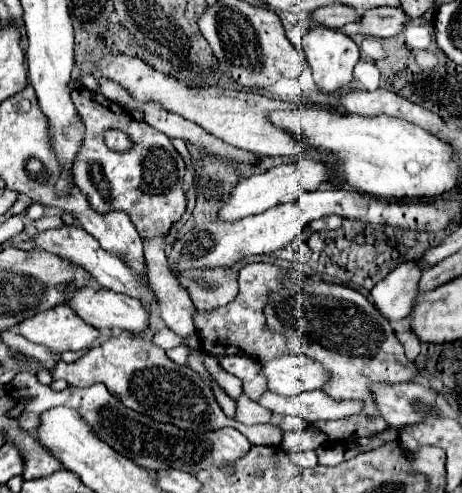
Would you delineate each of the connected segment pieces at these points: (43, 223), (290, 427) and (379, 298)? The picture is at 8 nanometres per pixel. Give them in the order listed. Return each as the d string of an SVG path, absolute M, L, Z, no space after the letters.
M42 217L42 219L34 221L32 225L34 225L34 229L36 229L38 233L42 233L42 231L46 231L46 229L58 229L58 227L62 225L62 221L60 221L60 217Z
M292 415L292 417L284 417L280 427L282 427L282 431L300 431L300 429L306 427L306 423L304 423L300 417Z
M418 257L400 263L370 291L376 309L380 309L380 313L384 313L384 317L388 317L390 321L408 317L420 293L418 283L422 273L424 267L420 265Z

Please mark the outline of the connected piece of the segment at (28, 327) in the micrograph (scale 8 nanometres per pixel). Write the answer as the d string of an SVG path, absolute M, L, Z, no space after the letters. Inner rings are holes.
M58 305L48 311L36 313L18 329L20 335L24 335L28 341L46 345L54 353L64 353L68 349L86 349L100 335L96 327L82 321L68 305Z

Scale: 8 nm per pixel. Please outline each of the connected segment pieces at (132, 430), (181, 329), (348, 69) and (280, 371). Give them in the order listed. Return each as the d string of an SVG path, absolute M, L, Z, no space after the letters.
M22 371L14 377L10 385L6 385L8 393L22 401L24 397L32 397L30 403L26 403L24 413L20 415L20 423L24 423L24 429L34 431L40 419L40 413L46 409L66 405L70 409L76 409L82 413L82 417L92 425L92 429L100 435L100 439L108 441L118 453L124 457L136 461L140 467L150 469L150 471L162 471L162 469L180 469L186 473L198 473L202 469L210 467L222 467L228 473L232 473L232 465L248 453L252 443L236 429L224 427L218 431L184 431L176 429L170 423L158 423L150 417L144 417L142 413L136 413L128 407L124 407L104 385L92 385L88 389L78 389L78 387L66 387L64 391L52 391L48 385L42 385L34 373Z
M164 237L150 239L144 257L148 263L148 279L150 285L158 293L158 313L168 329L172 329L178 337L186 339L194 333L192 325L192 301L188 293L178 285L176 277L168 273L168 261L164 255Z
M314 27L308 37L306 37L306 45L304 45L304 55L310 63L310 69L312 69L312 75L314 75L314 81L316 85L320 87L322 93L336 93L340 89L346 89L350 87L352 83L352 69L354 65L358 63L358 47L356 43L344 35L342 31L336 31L336 29L324 29L324 27Z
M284 355L262 363L262 369L268 379L268 389L280 395L322 389L330 379L330 373L306 355Z

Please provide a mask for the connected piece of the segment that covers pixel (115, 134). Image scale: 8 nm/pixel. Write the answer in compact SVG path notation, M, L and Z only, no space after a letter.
M108 131L104 137L106 137L108 147L110 147L110 149L116 149L116 151L130 149L130 145L132 145L132 141L130 141L124 133L120 133L120 131Z

